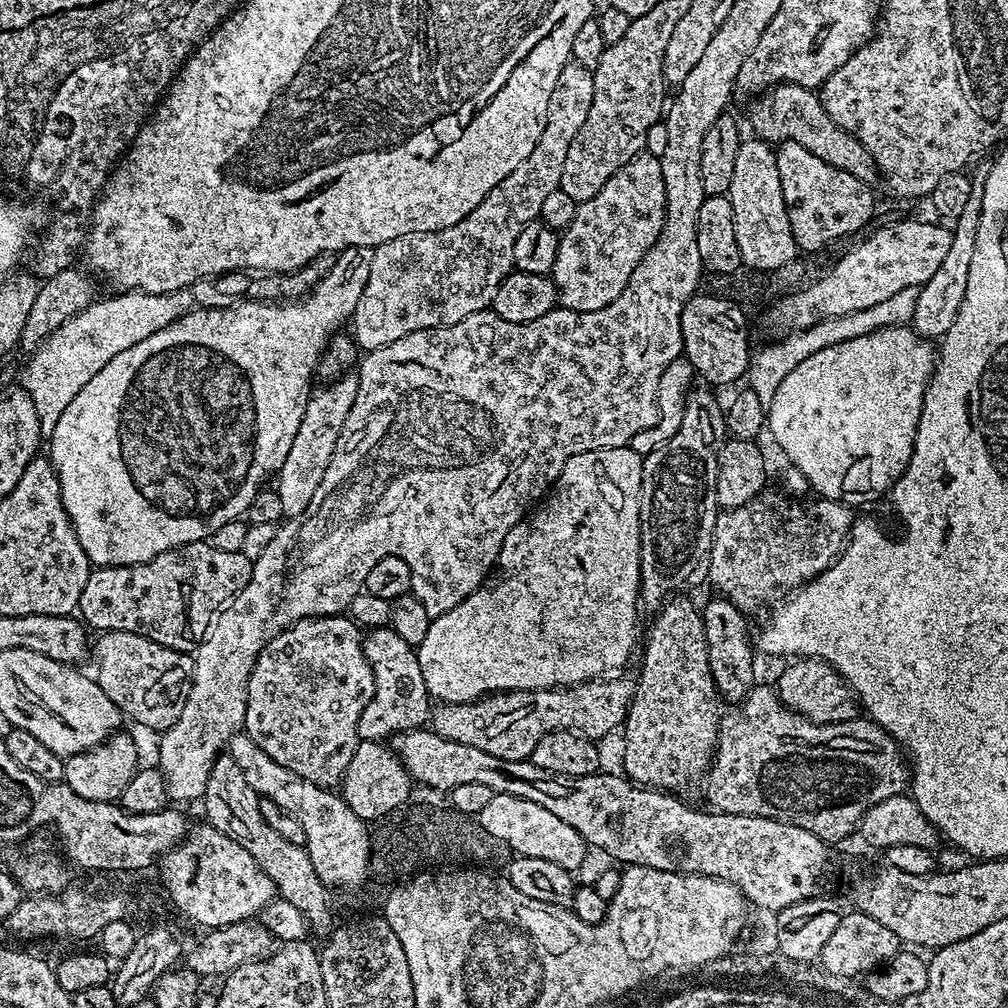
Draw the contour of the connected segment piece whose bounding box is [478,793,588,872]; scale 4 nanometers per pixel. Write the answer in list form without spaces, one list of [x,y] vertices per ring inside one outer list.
[[[495,793],[478,815],[478,823],[488,836],[502,841],[517,855],[534,858],[546,858],[555,865],[574,872],[583,862],[588,846],[573,827],[557,818],[550,810],[535,805],[516,795]]]

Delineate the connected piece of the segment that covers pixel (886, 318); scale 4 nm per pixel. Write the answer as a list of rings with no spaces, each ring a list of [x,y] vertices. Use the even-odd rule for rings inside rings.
[[[907,287],[898,291],[893,297],[886,298],[886,301],[870,306],[867,310],[855,311],[854,314],[830,320],[822,320],[802,331],[783,335],[780,341],[760,349],[757,353],[755,351],[751,355],[746,373],[747,385],[758,394],[758,398],[767,406],[773,400],[774,391],[782,383],[782,379],[786,378],[787,374],[790,374],[806,358],[823,353],[826,346],[838,345],[840,342],[849,341],[852,338],[868,336],[878,329],[909,325],[915,312],[919,292],[919,288]]]

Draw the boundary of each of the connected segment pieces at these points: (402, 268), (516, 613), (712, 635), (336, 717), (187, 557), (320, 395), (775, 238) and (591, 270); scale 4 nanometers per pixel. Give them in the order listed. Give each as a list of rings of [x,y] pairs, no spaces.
[[[575,62],[565,63],[562,74],[556,76],[554,90],[548,92],[546,122],[530,154],[521,164],[517,164],[514,171],[508,172],[506,178],[502,178],[474,210],[463,213],[449,228],[414,230],[409,236],[393,236],[385,244],[375,245],[370,282],[366,282],[366,290],[362,290],[362,298],[358,298],[358,306],[350,317],[351,335],[361,349],[381,348],[390,342],[398,342],[398,338],[406,338],[406,334],[411,332],[457,324],[462,322],[462,318],[483,312],[491,305],[498,286],[513,271],[514,242],[518,234],[522,234],[525,226],[541,215],[548,195],[560,187],[562,166],[566,166],[566,150],[570,150],[574,134],[582,130],[594,102],[592,74],[593,69],[586,66]]]
[[[630,446],[590,450],[586,454],[574,454],[574,458],[565,462],[560,477],[543,499],[512,527],[510,534],[506,534],[500,547],[496,581],[494,576],[491,582],[481,584],[465,600],[458,602],[454,610],[446,610],[446,614],[435,617],[430,630],[426,630],[426,638],[422,638],[415,649],[418,666],[422,670],[422,682],[426,682],[426,690],[433,701],[468,704],[471,700],[479,700],[481,696],[491,696],[493,692],[570,688],[574,684],[585,684],[588,680],[603,677],[611,673],[608,672],[611,668],[620,668],[631,658],[636,648],[636,635],[640,632],[640,616],[636,608],[640,598],[640,487],[643,469],[644,457]]]
[[[714,596],[714,599],[707,602],[706,606],[703,605],[703,608],[701,609],[701,616],[703,618],[703,630],[706,633],[706,642],[707,642],[707,656],[708,661],[710,662],[710,668],[711,668],[711,676],[712,676],[712,683],[717,690],[717,695],[724,701],[724,699],[728,700],[727,703],[730,704],[737,704],[741,700],[744,699],[745,696],[748,695],[748,691],[751,687],[755,685],[756,678],[754,678],[754,660],[752,658],[751,652],[754,652],[754,648],[752,645],[752,640],[750,637],[750,632],[748,636],[748,624],[746,620],[748,620],[747,615],[741,611],[740,608],[734,606],[730,601],[725,599],[721,596]]]
[[[344,614],[338,616],[311,616],[305,620],[294,622],[289,628],[282,629],[274,638],[270,638],[270,642],[266,642],[266,646],[258,654],[248,679],[246,718],[244,719],[243,731],[280,766],[284,766],[294,774],[308,779],[311,784],[319,784],[322,788],[331,789],[343,781],[344,771],[350,766],[350,758],[354,758],[354,750],[358,743],[356,739],[358,718],[362,716],[362,710],[366,710],[366,702],[370,702],[373,694],[374,674],[366,662],[364,636],[360,625],[354,623],[351,618]]]
[[[201,542],[184,544],[180,548],[163,552],[145,564],[117,568],[93,567],[82,589],[78,616],[89,629],[97,633],[133,632],[158,642],[164,648],[191,653],[211,628],[216,613],[244,589],[246,582],[250,582],[253,563],[242,551],[231,553],[216,549],[211,542]]]
[[[351,370],[320,386],[324,388],[317,387],[309,396],[306,414],[302,414],[302,426],[298,426],[298,434],[292,436],[290,454],[286,454],[286,462],[282,462],[278,473],[280,481],[274,484],[278,498],[282,500],[285,517],[302,514],[302,510],[310,506],[310,498],[314,498],[314,490],[318,490],[318,482],[322,482],[326,466],[330,466],[334,446],[338,446],[338,434],[342,434],[346,414],[350,414],[350,406],[354,406],[359,381],[359,375]]]
[[[759,138],[745,139],[738,150],[738,158],[734,162],[734,175],[730,181],[730,190],[726,193],[730,206],[734,210],[734,238],[738,238],[740,262],[745,268],[758,270],[778,270],[778,266],[786,266],[798,255],[794,230],[790,230],[790,218],[784,209],[782,198],[782,178],[778,178],[778,162],[776,148],[771,143]]]
[[[647,151],[639,152],[608,179],[606,186],[602,186],[602,190],[598,190],[594,198],[579,201],[575,208],[576,213],[573,214],[568,229],[560,236],[558,254],[550,275],[556,284],[559,307],[579,312],[602,310],[602,306],[610,306],[610,302],[614,302],[614,298],[622,294],[622,290],[628,285],[630,274],[634,274],[634,266],[642,262],[646,250],[654,246],[664,228],[666,182],[662,178],[660,157],[652,156]]]

